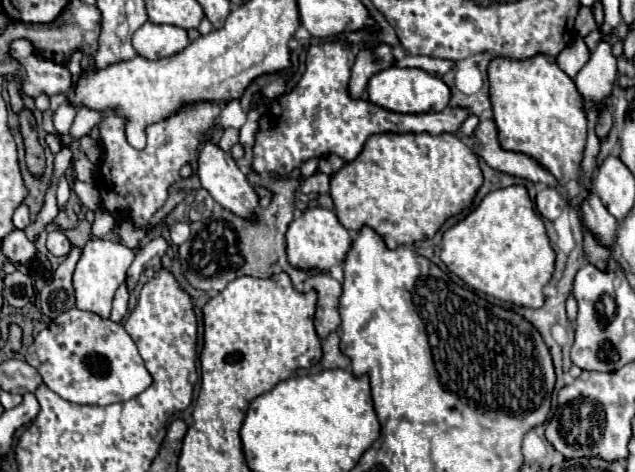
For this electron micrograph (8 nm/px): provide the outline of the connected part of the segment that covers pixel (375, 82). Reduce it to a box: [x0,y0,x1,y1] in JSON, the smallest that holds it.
[366,68,450,114]

